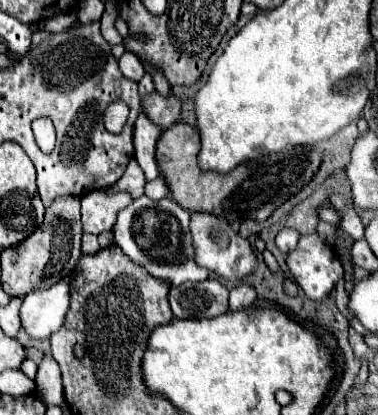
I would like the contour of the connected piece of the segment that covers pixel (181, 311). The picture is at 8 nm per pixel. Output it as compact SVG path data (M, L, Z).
M205 279L199 283L185 281L171 289L169 303L177 319L217 317L229 311L229 291L217 279Z

